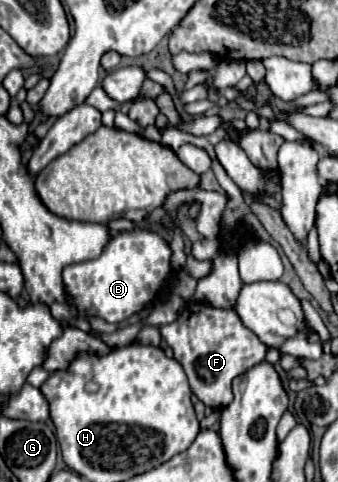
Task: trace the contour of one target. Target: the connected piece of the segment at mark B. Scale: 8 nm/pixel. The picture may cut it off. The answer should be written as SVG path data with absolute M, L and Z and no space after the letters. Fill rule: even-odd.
M146 228L120 232L100 258L68 266L62 276L68 294L74 298L74 306L84 316L100 316L110 324L122 324L150 304L158 290L168 286L168 278L172 276L170 246L160 234Z

